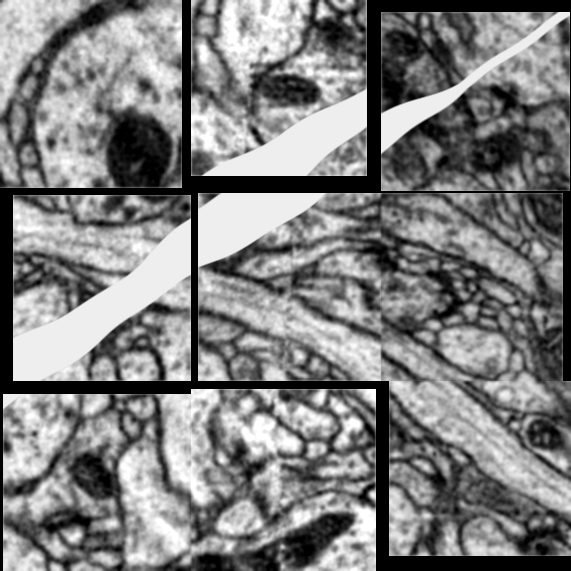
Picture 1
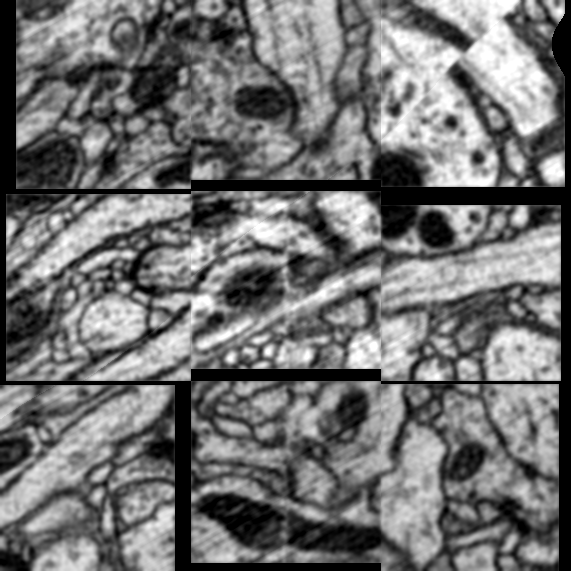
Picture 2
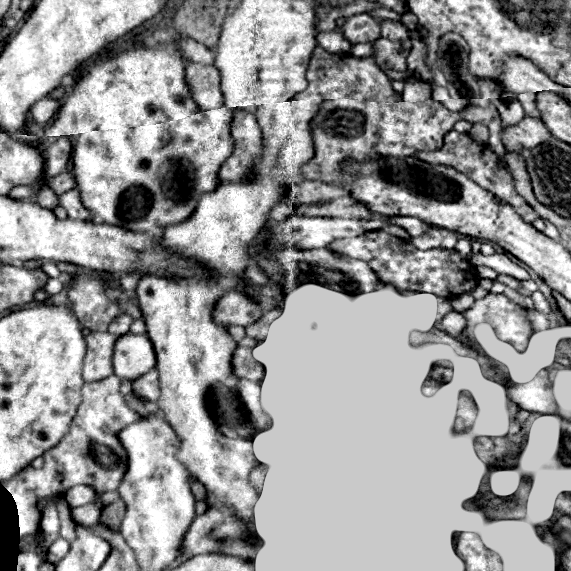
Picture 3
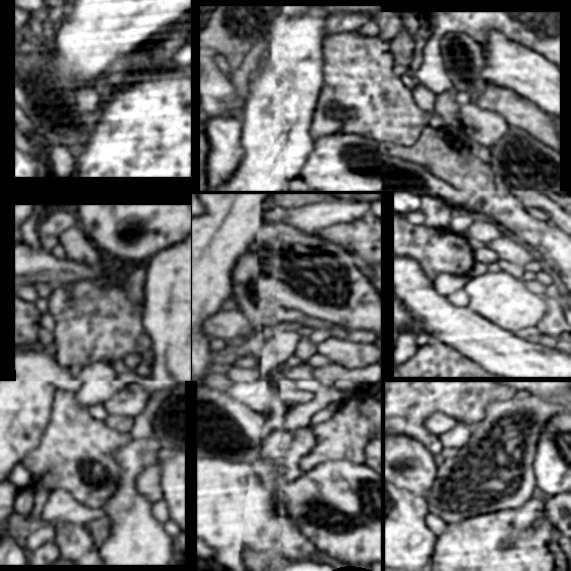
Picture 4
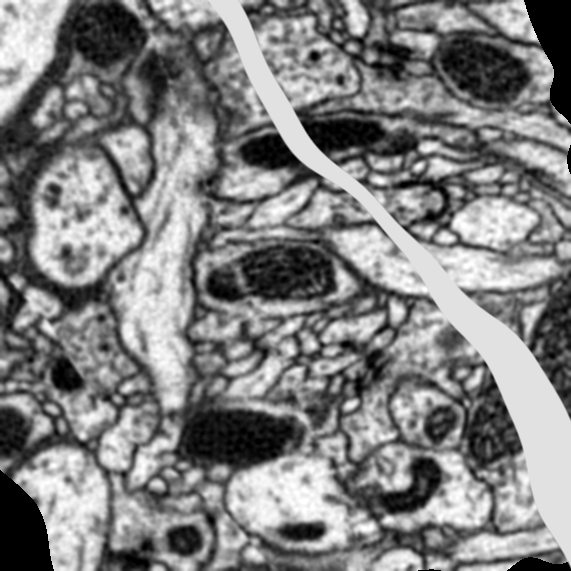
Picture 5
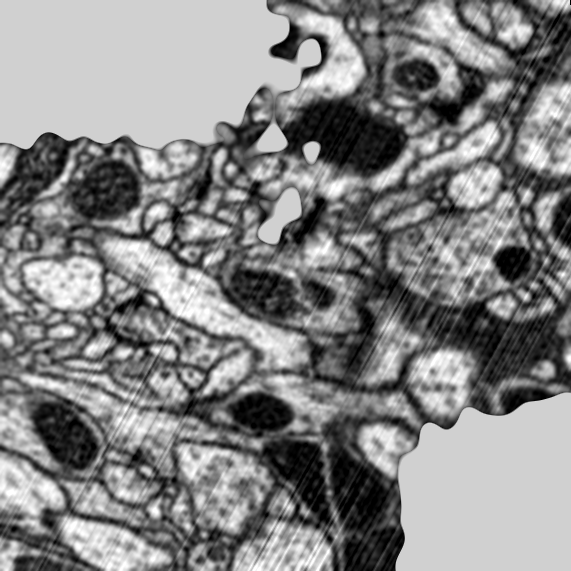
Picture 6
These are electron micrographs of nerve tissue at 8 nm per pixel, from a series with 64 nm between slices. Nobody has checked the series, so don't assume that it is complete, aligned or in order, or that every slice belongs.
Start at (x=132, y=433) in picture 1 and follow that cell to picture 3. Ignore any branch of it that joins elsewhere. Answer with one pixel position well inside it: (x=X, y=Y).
(x=144, y=409)

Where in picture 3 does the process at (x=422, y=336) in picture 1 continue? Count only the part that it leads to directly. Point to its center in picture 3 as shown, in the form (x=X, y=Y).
(x=454, y=322)

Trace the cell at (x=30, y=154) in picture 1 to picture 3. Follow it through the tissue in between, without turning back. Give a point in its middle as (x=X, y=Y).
(x=63, y=183)

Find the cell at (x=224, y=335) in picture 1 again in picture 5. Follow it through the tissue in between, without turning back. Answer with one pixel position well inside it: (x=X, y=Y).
(x=220, y=327)

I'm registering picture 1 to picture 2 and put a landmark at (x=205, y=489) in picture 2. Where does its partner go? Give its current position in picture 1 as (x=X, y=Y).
(x=355, y=505)

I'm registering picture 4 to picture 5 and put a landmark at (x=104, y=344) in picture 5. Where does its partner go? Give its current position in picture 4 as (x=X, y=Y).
(x=130, y=313)

